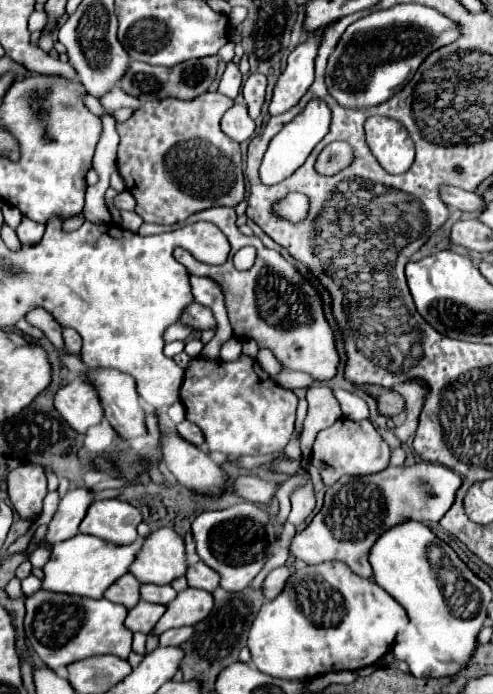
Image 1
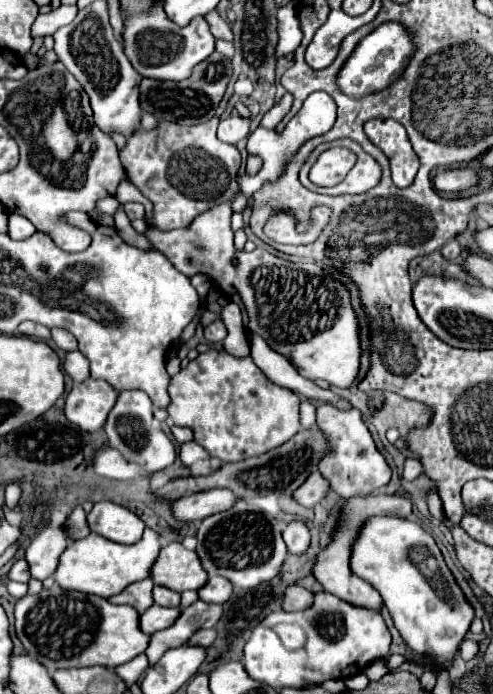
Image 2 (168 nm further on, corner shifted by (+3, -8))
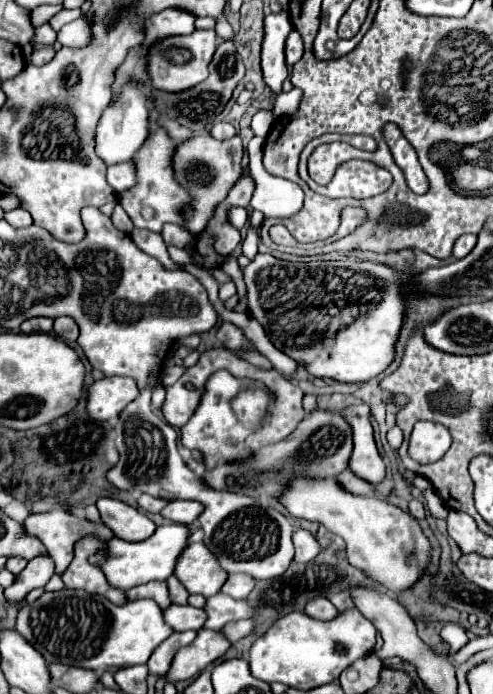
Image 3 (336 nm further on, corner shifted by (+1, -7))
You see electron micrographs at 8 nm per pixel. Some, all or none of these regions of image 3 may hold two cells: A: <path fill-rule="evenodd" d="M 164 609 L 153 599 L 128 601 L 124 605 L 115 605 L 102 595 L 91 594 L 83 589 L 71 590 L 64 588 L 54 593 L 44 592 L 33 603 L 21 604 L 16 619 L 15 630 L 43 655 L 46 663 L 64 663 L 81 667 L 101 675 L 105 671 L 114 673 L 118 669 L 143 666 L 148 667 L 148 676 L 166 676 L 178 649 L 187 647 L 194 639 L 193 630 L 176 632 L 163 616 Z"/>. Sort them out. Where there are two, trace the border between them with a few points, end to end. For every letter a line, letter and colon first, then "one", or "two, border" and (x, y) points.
A: two, border (176, 633), (168, 637), (155, 649), (147, 663)

